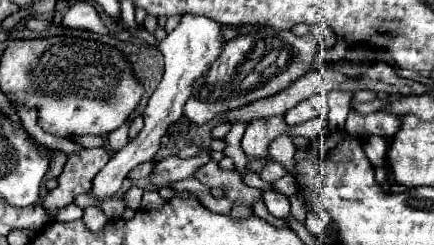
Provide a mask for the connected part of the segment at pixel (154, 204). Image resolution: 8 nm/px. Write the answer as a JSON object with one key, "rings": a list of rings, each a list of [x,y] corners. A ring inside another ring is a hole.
{"rings":[[[144,192],[142,210],[158,210],[162,204],[164,204],[164,200],[160,198],[158,192]]]}

